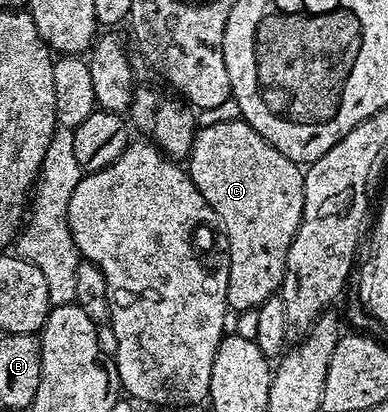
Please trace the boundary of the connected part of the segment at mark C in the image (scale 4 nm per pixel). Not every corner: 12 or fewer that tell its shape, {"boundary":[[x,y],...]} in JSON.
{"boundary":[[246,120],[185,167],[227,235],[227,306],[278,293],[304,169]]}

